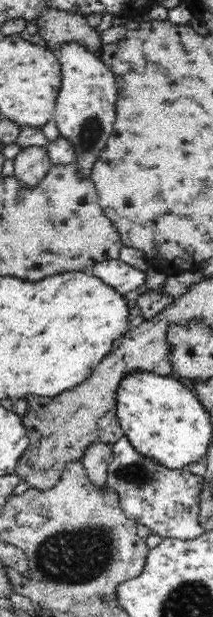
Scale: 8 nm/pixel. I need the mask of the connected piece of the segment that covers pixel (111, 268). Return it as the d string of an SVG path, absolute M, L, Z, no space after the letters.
M119 259L104 260L92 266L92 274L121 294L127 294L147 282L147 270L135 268Z

